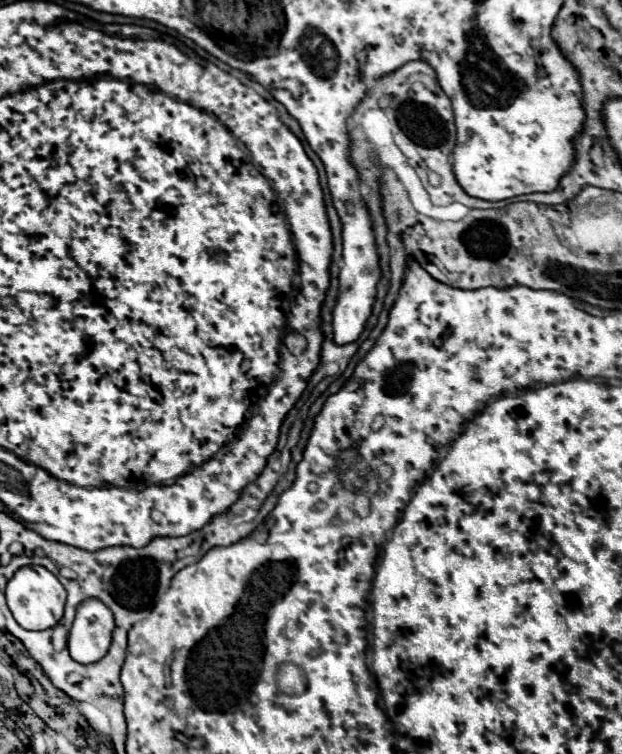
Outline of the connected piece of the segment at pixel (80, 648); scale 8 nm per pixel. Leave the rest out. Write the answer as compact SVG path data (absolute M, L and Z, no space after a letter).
M99 598L83 600L69 632L71 658L81 664L101 660L109 650L113 628L113 612Z

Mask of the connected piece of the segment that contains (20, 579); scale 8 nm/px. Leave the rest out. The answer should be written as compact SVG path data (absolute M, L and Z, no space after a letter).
M23 566L9 580L5 596L7 596L9 610L13 612L13 618L23 628L27 628L27 630L47 630L47 628L53 628L61 620L67 594L65 594L63 584L57 580L57 576L51 574L47 568L43 568L43 566Z

